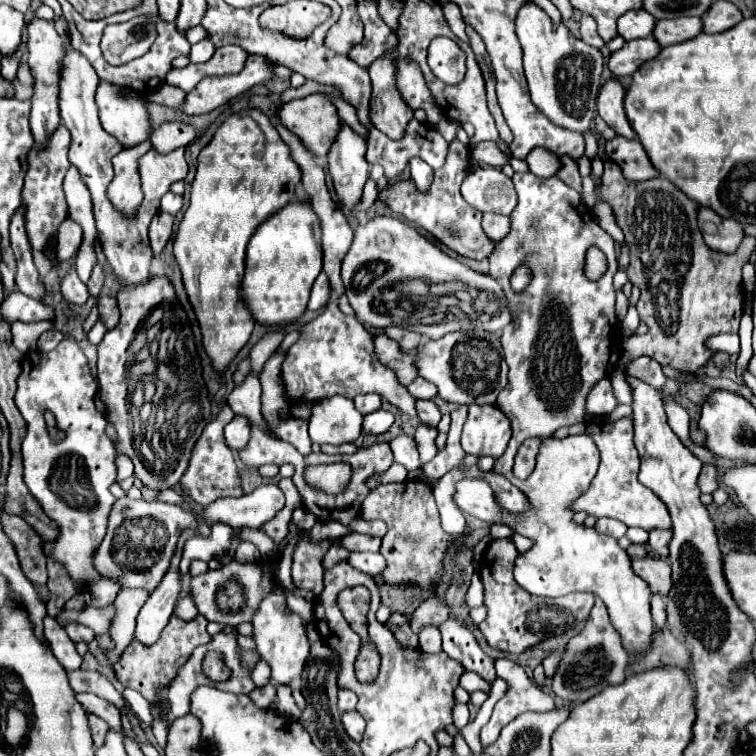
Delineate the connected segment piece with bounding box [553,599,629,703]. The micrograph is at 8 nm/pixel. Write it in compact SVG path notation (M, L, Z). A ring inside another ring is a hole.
M597 599L583 631L571 637L571 641L565 647L563 659L553 675L553 693L569 703L583 703L593 695L601 693L607 685L623 683L627 665L629 655L625 653L617 631L609 623L609 615L603 601Z

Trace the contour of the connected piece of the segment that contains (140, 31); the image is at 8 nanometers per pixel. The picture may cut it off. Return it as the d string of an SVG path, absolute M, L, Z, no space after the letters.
M139 15L131 21L117 23L105 27L101 39L103 57L111 65L129 63L149 51L153 41L157 39L157 27L147 15Z

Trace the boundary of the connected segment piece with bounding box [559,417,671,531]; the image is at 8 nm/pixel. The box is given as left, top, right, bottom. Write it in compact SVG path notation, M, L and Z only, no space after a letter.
M623 417L619 421L589 421L573 427L565 427L559 437L567 435L577 435L577 433L587 433L595 441L597 449L601 451L601 465L597 475L591 481L591 487L573 501L571 511L579 513L585 511L591 517L613 517L627 527L641 527L647 531L653 529L671 529L671 515L665 503L645 485L642 485L637 479L639 473L640 458L633 445L633 423L631 417Z

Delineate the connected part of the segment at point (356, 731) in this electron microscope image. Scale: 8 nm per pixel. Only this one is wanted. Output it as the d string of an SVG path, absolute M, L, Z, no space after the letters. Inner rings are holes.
M345 711L343 713L343 727L345 731L351 735L351 739L355 741L361 741L363 737L363 731L365 731L365 719L363 715L359 715L359 711Z

